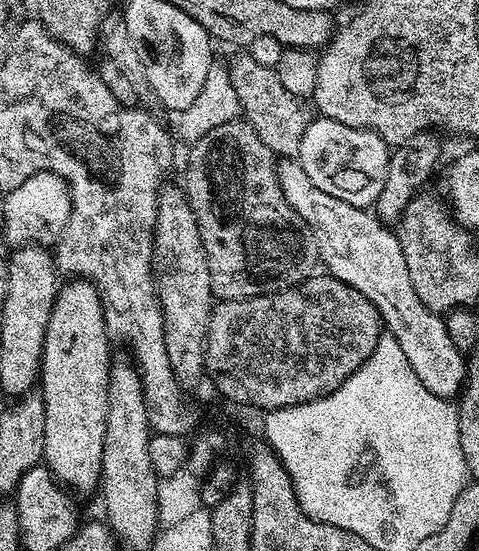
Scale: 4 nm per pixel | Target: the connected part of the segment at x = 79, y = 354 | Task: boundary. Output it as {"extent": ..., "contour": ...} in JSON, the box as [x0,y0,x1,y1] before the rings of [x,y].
{"extent":[39,278,114,489],"contour":[[[72,278],[69,284],[61,283],[52,304],[48,329],[44,335],[44,355],[40,361],[39,387],[46,410],[46,438],[43,463],[63,485],[74,488],[95,489],[100,482],[102,446],[106,438],[108,413],[108,371],[114,356],[108,353],[110,333],[104,321],[104,311],[98,290],[90,280]]]}

